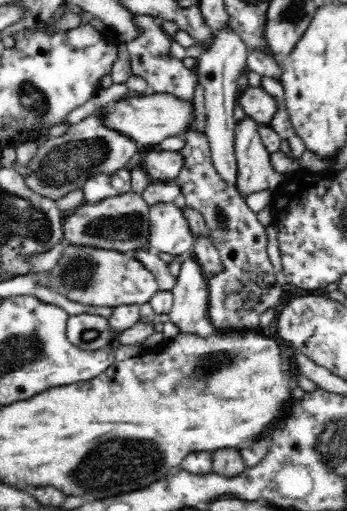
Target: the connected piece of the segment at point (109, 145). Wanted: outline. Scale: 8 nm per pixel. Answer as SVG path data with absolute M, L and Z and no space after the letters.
M97 111L77 125L71 124L63 136L40 145L37 154L27 165L31 172L24 181L33 192L58 200L74 190L82 190L88 176L122 171L123 165L140 151L141 147L135 140L121 131L109 128L103 113Z

